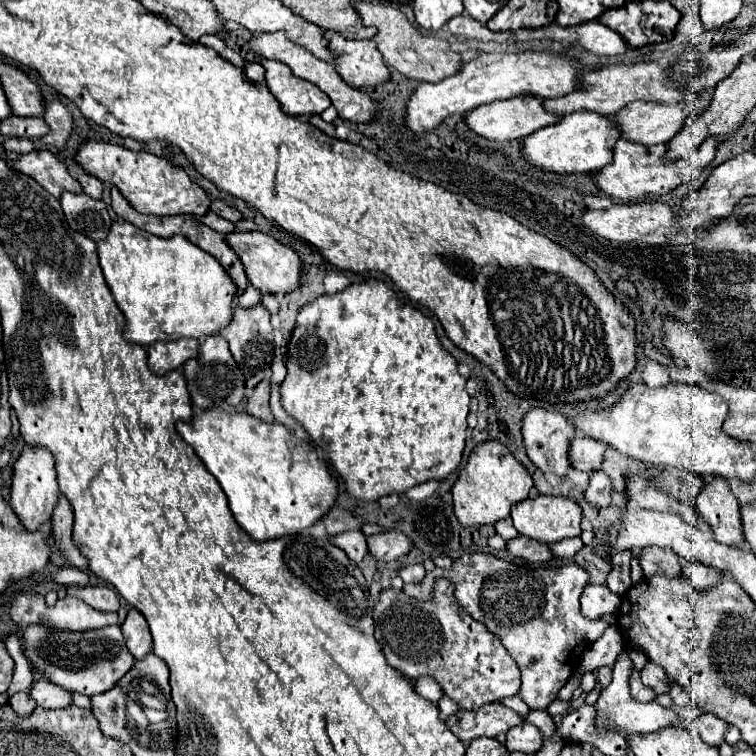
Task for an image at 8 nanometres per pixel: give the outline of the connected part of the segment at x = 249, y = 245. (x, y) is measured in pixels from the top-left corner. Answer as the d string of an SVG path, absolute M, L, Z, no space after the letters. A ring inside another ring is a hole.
M233 231L223 235L223 239L241 259L249 283L257 287L261 293L289 293L301 285L303 267L299 255L287 245L275 241L271 235L265 235L261 231L247 231L247 233Z

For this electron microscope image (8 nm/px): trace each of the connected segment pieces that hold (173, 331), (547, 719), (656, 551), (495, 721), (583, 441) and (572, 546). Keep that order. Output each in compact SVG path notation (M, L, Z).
M127 221L113 223L107 239L97 241L99 265L103 269L103 277L123 311L125 323L125 339L135 341L137 345L151 345L155 341L177 341L183 337L203 339L219 333L231 319L233 301L235 301L235 285L229 281L229 275L221 265L217 265L215 257L209 257L203 249L189 243L185 237L177 235L171 239L161 239L149 235Z
M543 711L543 713L529 713L527 721L531 725L535 725L543 733L543 737L551 737L555 733L555 723L553 723L553 719L551 719L551 715L547 711Z
M643 547L639 555L639 563L643 567L645 577L653 573L661 573L665 577L677 577L681 573L679 557L671 549L661 547Z
M489 703L481 709L459 711L445 723L459 741L469 745L477 737L497 737L499 733L507 733L511 727L523 723L523 719L519 713L499 703Z
M575 437L569 445L569 459L573 469L585 471L585 473L599 469L605 449L607 445L601 445L601 441L593 441L589 437Z
M579 537L565 539L565 541L559 541L559 543L549 545L549 549L551 549L551 553L555 557L573 557L581 547L583 547L583 541Z

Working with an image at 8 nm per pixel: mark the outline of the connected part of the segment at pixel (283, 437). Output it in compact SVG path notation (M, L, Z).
M213 407L201 411L199 415L193 415L193 419L189 421L177 421L175 429L181 439L195 449L207 471L219 481L221 489L229 499L229 507L233 511L235 521L257 541L299 533L317 523L335 503L337 479L327 471L325 461L317 457L311 443L293 437L285 425L263 423L251 417L249 413L227 413L223 409Z

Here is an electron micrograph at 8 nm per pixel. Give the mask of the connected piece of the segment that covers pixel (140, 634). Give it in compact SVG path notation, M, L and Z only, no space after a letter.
M129 609L125 623L121 625L127 647L135 659L145 657L145 653L151 651L153 641L151 641L151 631L147 627L145 617L137 609Z

